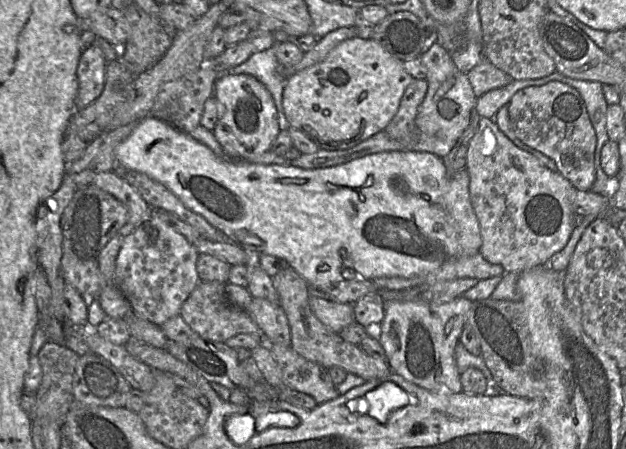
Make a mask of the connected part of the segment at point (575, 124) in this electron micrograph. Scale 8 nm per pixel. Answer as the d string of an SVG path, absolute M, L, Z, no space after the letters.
M561 81L519 90L508 103L509 120L518 139L552 159L576 190L590 191L595 181L597 137L580 93Z

